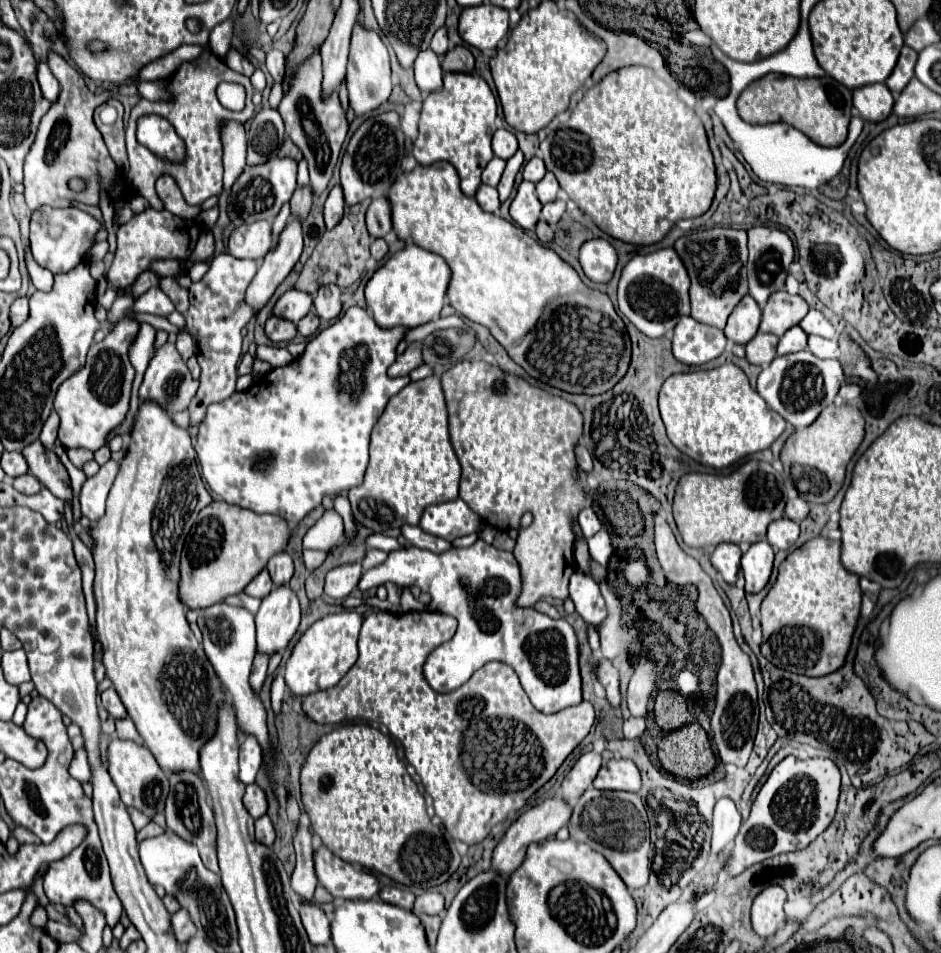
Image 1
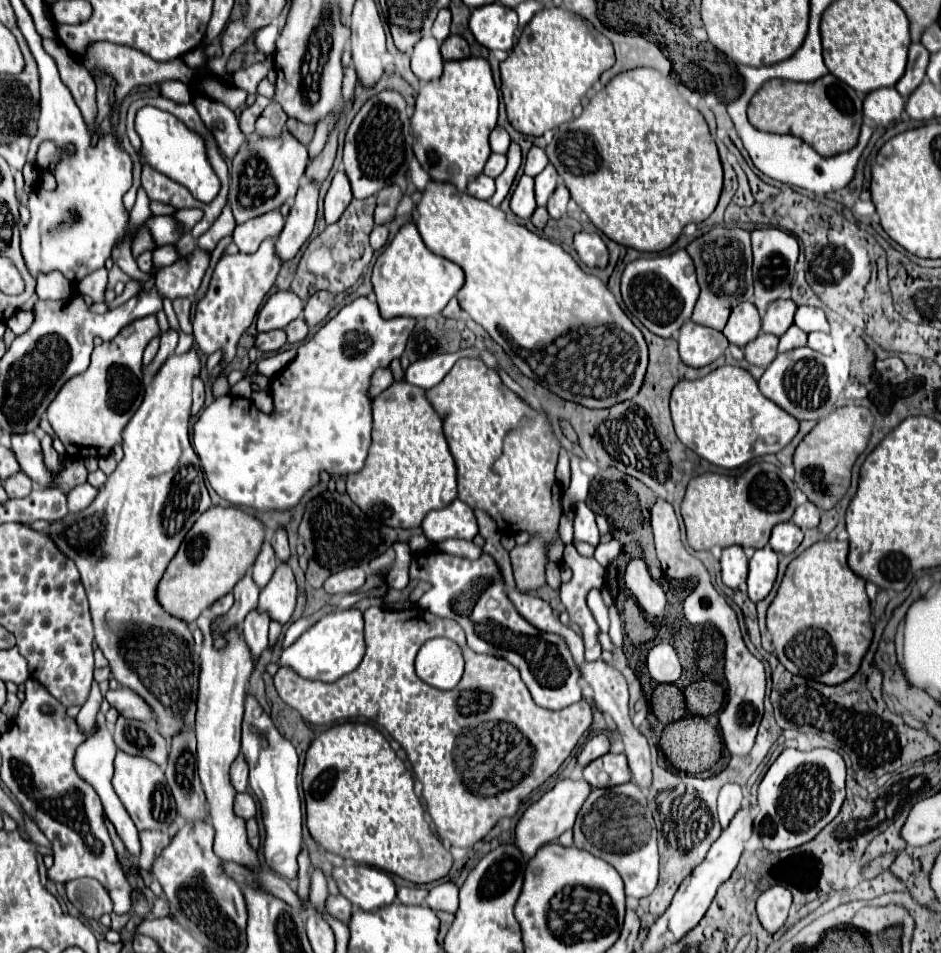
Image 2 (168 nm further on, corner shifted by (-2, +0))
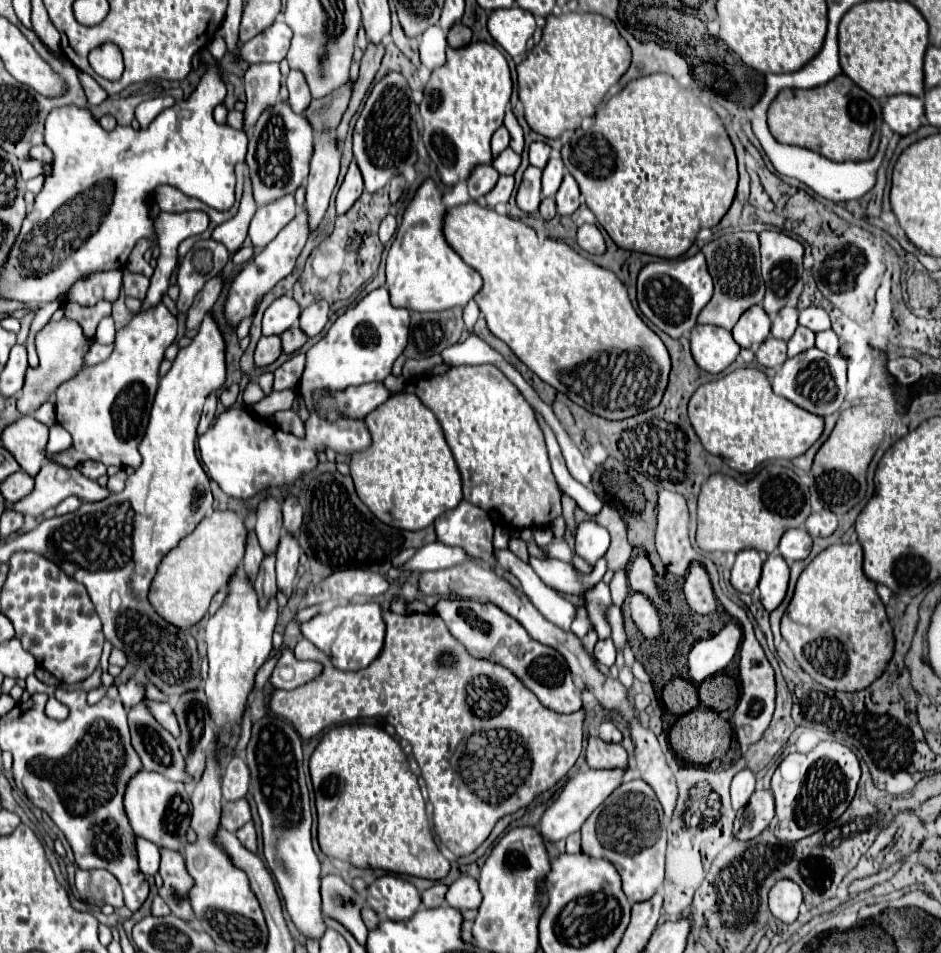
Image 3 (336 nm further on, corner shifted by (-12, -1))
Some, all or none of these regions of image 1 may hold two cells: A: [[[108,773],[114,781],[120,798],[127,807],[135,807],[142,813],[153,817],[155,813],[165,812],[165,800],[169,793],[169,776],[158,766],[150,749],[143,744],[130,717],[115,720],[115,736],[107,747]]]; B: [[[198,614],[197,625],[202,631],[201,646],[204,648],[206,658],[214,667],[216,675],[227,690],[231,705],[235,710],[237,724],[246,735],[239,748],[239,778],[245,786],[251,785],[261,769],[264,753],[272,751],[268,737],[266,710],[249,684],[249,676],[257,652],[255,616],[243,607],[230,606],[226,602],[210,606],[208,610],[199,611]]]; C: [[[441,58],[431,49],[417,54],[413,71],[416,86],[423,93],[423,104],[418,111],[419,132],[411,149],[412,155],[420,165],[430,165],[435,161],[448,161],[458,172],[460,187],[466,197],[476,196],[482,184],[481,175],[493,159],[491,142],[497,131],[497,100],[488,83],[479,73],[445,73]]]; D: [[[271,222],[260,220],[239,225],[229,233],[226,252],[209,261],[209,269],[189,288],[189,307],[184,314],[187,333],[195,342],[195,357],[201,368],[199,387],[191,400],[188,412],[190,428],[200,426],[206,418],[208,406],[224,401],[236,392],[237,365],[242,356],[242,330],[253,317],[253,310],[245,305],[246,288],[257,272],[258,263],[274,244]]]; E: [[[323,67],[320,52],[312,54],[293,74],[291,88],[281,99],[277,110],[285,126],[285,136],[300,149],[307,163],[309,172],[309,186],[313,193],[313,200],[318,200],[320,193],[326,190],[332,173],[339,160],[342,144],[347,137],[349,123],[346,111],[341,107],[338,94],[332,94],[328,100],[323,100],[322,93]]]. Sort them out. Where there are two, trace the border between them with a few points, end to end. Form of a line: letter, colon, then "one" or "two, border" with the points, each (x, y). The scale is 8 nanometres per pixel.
A: two, border (115, 736), (131, 739), (142, 744)
B: two, border (246, 735), (252, 735), (264, 752)
C: two, border (445, 73), (442, 77), (442, 86), (427, 92), (423, 96)
D: two, border (226, 251), (237, 258), (250, 258), (257, 263)
E: one

